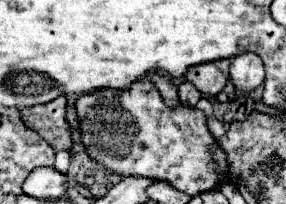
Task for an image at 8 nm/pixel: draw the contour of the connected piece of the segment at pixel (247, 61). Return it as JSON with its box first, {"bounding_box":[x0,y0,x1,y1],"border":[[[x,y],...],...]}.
{"bounding_box":[231,52,265,92],"border":[[[245,52],[231,58],[231,80],[235,88],[243,92],[251,92],[265,80],[263,60],[253,52]]]}

